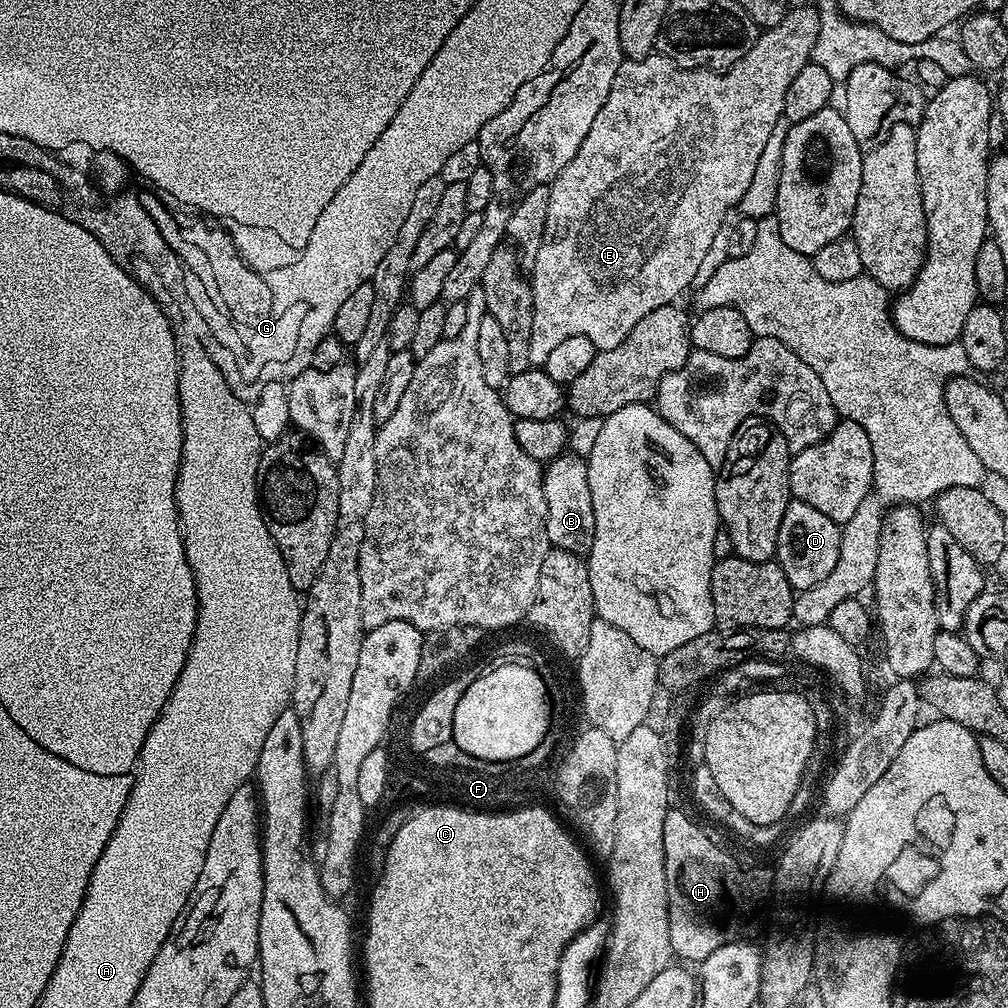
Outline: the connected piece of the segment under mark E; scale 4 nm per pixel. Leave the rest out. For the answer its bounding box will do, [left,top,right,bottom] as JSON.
[529,6,821,365]

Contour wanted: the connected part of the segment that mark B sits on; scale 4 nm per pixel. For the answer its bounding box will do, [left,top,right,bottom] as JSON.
[542,454,594,557]

